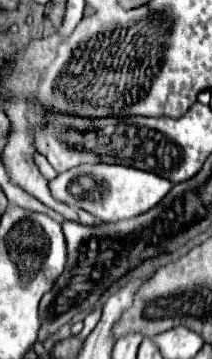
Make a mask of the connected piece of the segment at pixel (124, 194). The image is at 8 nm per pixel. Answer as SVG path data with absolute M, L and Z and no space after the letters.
M84 163L72 167L70 171L60 173L54 181L50 181L50 191L58 201L80 207L96 215L100 221L118 221L118 219L136 217L138 213L146 213L156 203L160 203L160 199L170 189L172 183L154 173L140 171L126 165L106 165L106 163L96 163L96 165Z

